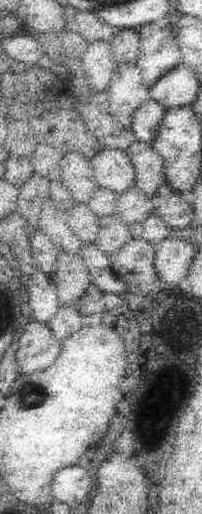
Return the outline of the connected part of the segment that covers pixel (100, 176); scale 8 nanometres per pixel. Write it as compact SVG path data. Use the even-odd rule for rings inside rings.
M103 147L90 161L99 187L120 194L135 186L135 169L127 151Z

